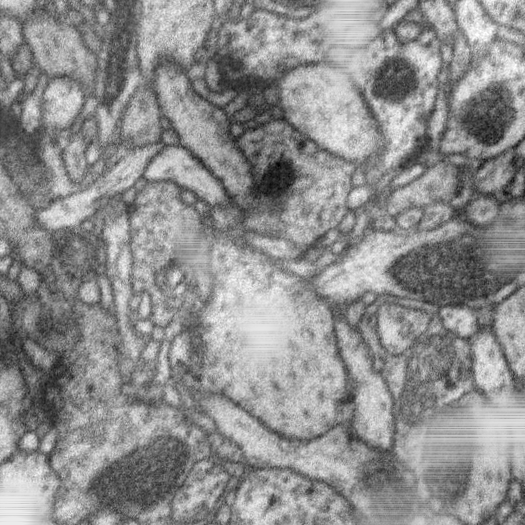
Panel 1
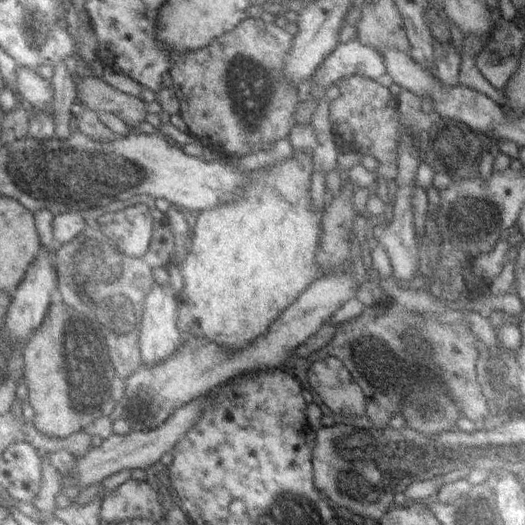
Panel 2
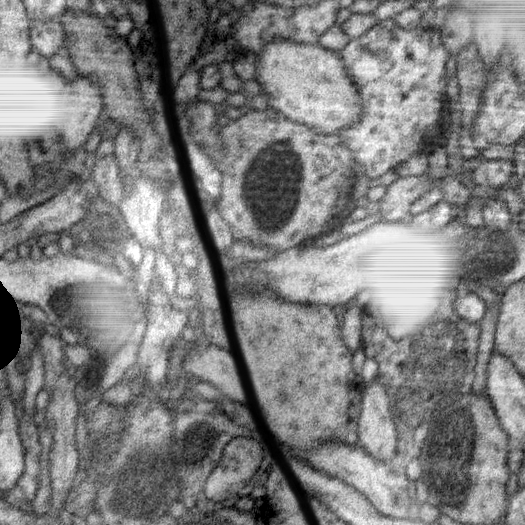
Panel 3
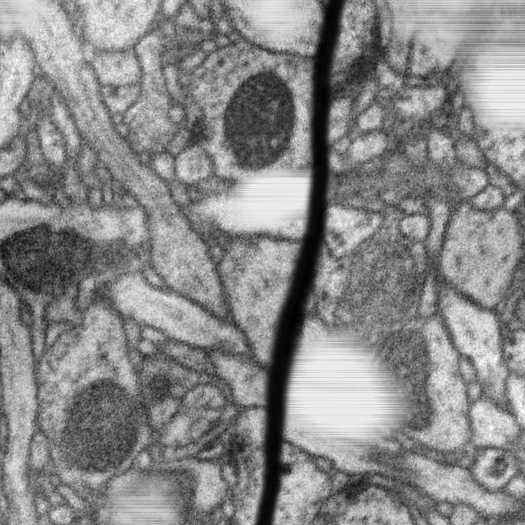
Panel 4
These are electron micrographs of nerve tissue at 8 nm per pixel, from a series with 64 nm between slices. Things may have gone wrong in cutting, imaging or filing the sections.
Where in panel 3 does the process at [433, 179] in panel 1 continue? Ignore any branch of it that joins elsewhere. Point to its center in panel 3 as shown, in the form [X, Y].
[396, 205]

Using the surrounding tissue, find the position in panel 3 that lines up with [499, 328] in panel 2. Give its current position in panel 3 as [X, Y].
[61, 419]

